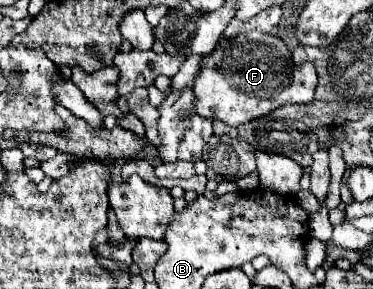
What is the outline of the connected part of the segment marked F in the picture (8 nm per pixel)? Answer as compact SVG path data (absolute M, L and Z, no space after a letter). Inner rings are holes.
M248 32L222 38L212 54L202 60L194 80L194 112L202 118L220 120L228 126L240 126L286 104L310 104L318 86L314 64L304 62L300 68L292 62L286 44L272 34Z

